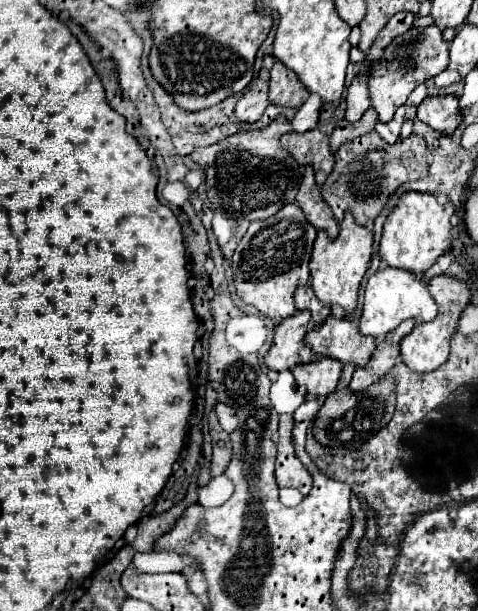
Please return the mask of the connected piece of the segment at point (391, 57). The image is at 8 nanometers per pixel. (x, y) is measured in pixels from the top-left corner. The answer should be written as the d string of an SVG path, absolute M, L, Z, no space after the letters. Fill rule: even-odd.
M435 25L425 27L423 31L411 27L407 33L395 37L369 71L367 87L371 107L377 111L377 119L389 121L395 115L397 107L401 107L407 101L411 91L417 85L425 83L425 77L433 79L435 75L445 71L447 65L449 65L449 43L443 41L441 29L437 29Z

